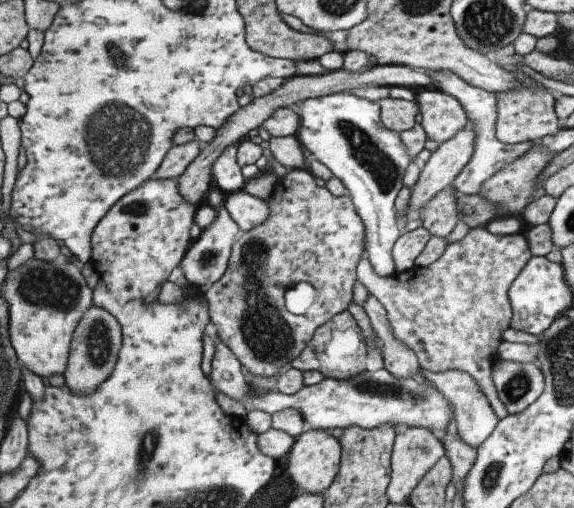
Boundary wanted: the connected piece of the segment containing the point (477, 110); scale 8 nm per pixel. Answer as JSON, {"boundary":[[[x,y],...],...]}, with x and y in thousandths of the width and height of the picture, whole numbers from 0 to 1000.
{"boundary":[[[744,138],[740,142],[756,157],[765,181],[794,193],[794,199],[805,209],[812,232],[815,232],[815,242],[822,244],[826,281],[821,307],[805,331],[805,337],[791,350],[786,364],[794,372],[798,384],[833,382],[840,362],[852,348],[871,337],[883,321],[892,321],[901,309],[906,309],[929,281],[911,278],[901,283],[876,283],[864,274],[861,246],[866,230],[866,211],[861,185],[815,167],[812,159],[794,152],[784,138]]]}

